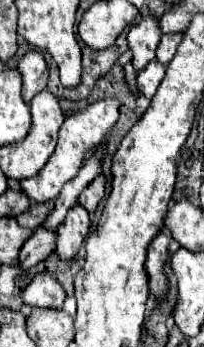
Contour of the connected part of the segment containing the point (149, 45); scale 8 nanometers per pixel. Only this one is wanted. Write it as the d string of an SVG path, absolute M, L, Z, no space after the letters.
M155 17L141 19L129 31L127 43L129 43L129 51L133 55L131 63L133 63L135 71L145 69L145 65L155 59L155 51L159 47L159 39L161 39L161 31L159 31L159 21Z

